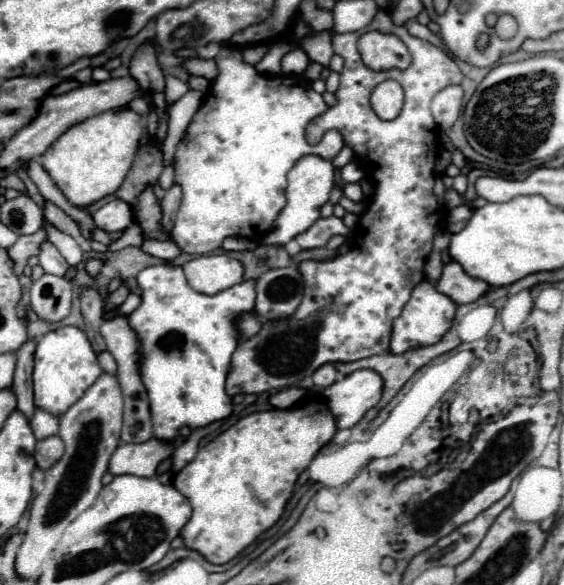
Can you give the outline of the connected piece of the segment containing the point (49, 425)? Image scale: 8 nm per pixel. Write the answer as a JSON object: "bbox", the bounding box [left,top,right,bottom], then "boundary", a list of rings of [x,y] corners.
{"bbox":[30,408,58,440],"boundary":[[[38,408],[30,420],[30,426],[34,430],[34,436],[38,440],[44,440],[48,436],[58,434],[58,416],[52,412],[46,412],[42,408]]]}

